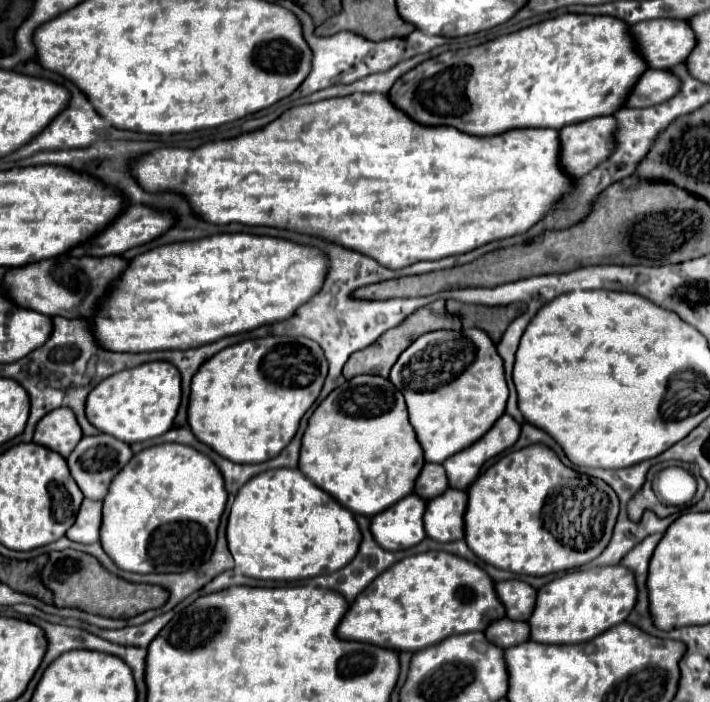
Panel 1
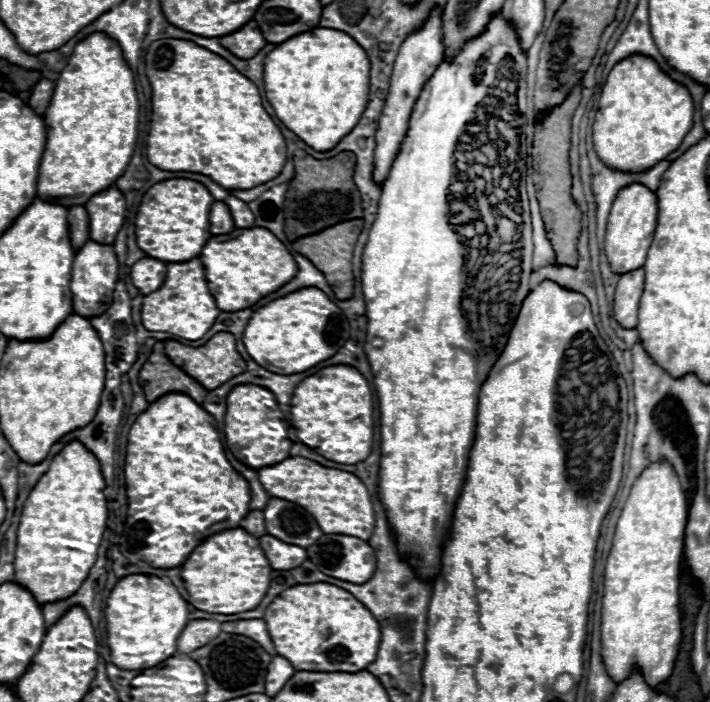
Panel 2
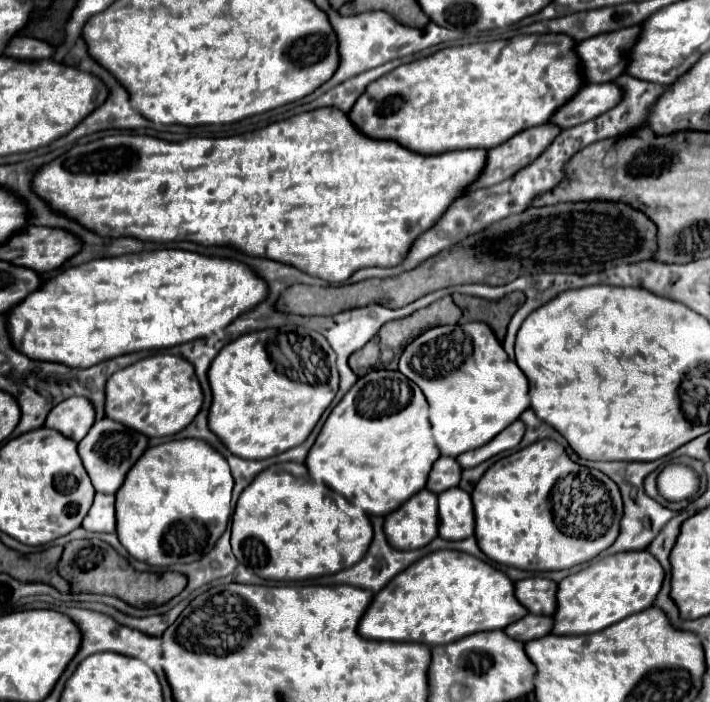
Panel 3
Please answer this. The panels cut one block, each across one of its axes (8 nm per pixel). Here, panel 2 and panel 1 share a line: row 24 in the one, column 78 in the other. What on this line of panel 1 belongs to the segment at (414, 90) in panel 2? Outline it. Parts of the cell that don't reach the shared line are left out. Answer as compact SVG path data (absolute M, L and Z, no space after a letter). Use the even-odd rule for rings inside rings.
M58 408L46 414L38 422L34 432L34 442L40 442L42 446L56 450L64 458L76 448L80 438L82 438L82 430L70 408Z

